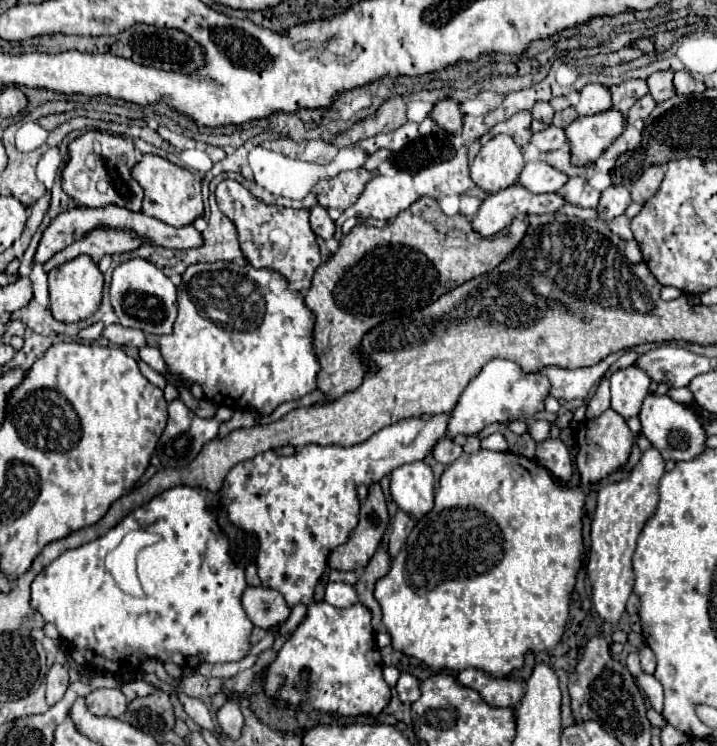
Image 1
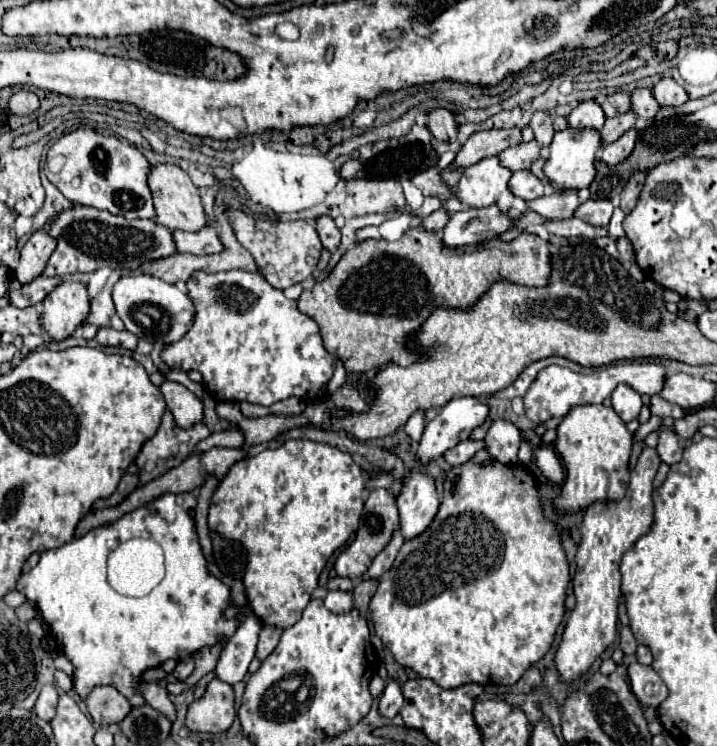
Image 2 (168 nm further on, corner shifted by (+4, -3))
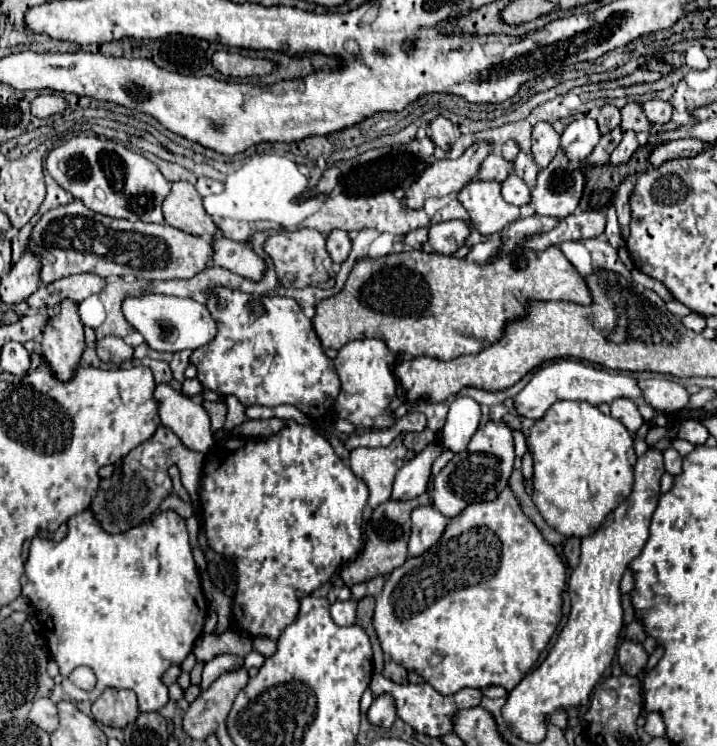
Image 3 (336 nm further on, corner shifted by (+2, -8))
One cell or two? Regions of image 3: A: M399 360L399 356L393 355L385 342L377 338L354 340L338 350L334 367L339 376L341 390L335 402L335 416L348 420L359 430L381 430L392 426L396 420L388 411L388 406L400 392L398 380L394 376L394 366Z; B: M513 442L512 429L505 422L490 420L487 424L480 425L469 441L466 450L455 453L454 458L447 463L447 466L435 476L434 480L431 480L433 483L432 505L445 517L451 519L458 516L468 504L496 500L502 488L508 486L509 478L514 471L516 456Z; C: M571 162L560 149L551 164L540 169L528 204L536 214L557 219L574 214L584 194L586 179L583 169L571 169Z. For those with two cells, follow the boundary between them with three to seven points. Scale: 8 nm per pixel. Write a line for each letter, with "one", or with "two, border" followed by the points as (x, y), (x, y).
A: one
B: one
C: one

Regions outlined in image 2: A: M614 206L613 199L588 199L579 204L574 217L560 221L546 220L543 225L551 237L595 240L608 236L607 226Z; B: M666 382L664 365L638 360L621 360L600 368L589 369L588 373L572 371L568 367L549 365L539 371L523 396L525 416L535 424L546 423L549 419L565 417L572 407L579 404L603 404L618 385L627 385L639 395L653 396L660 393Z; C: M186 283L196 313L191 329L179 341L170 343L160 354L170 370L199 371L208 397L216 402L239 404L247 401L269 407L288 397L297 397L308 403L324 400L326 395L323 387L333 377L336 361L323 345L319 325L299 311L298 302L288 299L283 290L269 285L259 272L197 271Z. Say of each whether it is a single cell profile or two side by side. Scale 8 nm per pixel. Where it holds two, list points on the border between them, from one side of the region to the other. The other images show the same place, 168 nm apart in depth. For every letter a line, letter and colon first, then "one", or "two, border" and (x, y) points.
A: two, border (574, 216), (581, 218), (591, 225), (606, 227)
B: one
C: one

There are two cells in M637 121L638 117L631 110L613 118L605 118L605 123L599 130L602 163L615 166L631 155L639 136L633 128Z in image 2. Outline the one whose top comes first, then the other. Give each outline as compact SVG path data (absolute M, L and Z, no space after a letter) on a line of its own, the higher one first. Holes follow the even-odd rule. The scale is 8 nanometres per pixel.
M631 110L627 111L627 113L622 113L622 115L616 115L613 118L605 118L605 123L601 130L599 130L602 145L609 145L609 143L617 141L623 133L627 132L628 129L632 129L637 121L638 117Z
M632 128L623 133L617 141L613 141L609 145L602 145L600 161L610 166L621 163L621 161L627 159L633 152L638 136L638 132Z

